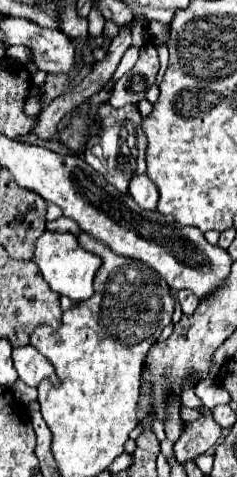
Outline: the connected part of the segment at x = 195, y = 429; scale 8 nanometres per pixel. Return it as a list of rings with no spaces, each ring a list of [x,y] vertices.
[[[201,408],[203,418],[197,422],[187,424],[185,432],[175,442],[175,458],[183,460],[195,460],[197,456],[205,454],[221,436],[221,426],[211,418],[211,410]]]

